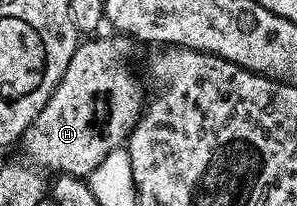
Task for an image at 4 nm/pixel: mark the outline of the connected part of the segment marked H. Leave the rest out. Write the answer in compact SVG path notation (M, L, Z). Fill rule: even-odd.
M110 34L100 40L87 38L76 48L61 82L53 90L49 102L33 118L33 122L23 131L21 145L27 160L35 168L44 168L50 174L90 177L91 171L98 166L114 148L120 147L135 129L135 124L143 115L145 96L139 80L127 69L127 59L131 56L132 41L122 34Z

